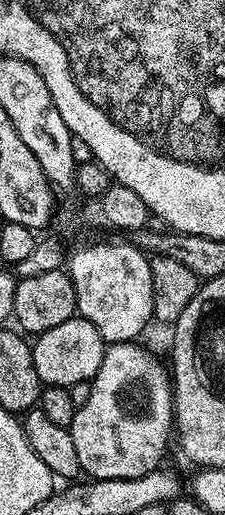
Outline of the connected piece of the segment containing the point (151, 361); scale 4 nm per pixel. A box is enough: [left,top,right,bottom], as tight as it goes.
[71,342,174,479]

